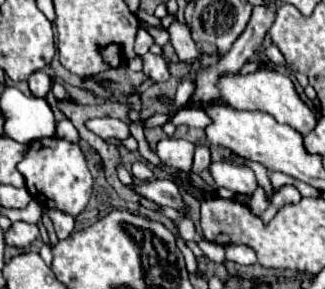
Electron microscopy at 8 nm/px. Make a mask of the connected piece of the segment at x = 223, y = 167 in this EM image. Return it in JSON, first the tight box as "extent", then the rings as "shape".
{"extent":[209,162,257,198],"shape":[[[215,162],[215,164],[211,164],[209,170],[211,170],[217,186],[227,188],[233,194],[243,194],[243,196],[251,198],[253,192],[257,190],[255,174],[247,166],[235,166],[229,162]]]}

